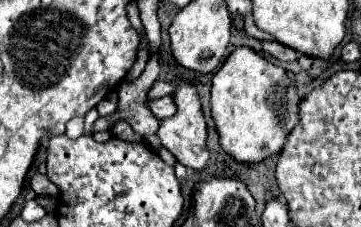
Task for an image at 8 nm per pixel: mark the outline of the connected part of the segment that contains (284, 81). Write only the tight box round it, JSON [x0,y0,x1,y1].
[210,46,300,164]

